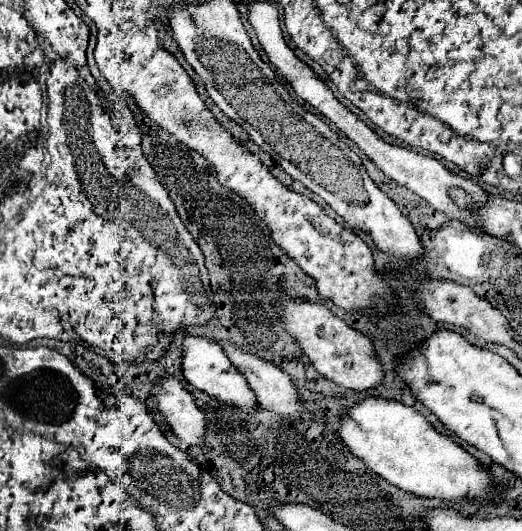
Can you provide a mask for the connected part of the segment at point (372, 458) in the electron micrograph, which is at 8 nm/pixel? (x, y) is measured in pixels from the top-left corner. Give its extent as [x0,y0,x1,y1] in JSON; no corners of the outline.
[339,396,493,500]

